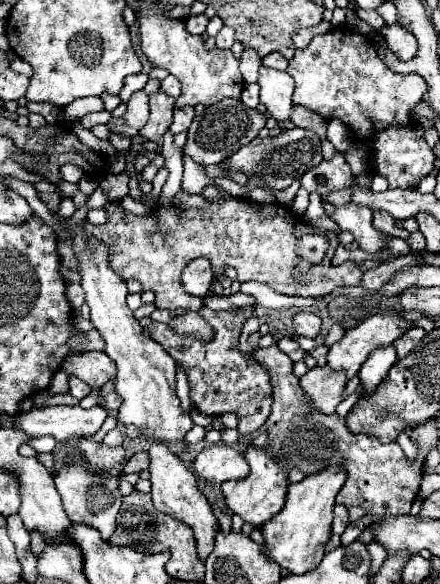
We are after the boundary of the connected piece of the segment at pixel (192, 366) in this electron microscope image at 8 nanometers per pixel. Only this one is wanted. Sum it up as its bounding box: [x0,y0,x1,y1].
[150,306,272,436]

